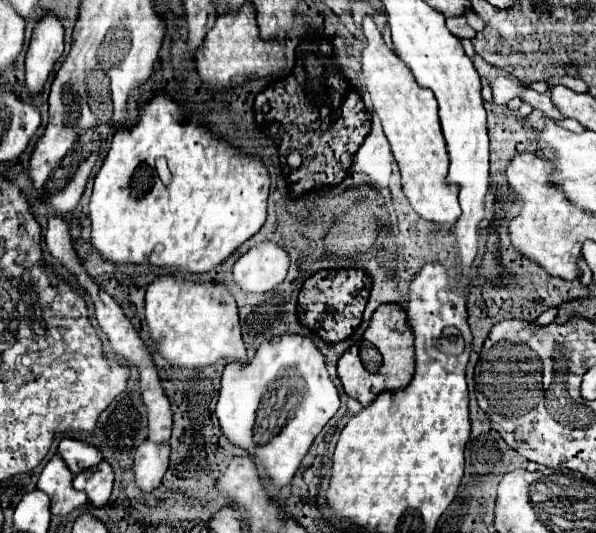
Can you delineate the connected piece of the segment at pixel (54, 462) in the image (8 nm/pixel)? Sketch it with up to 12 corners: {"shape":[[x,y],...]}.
{"shape":[[54,454],[38,478],[52,514],[70,514],[86,504],[72,488],[74,476]]}

